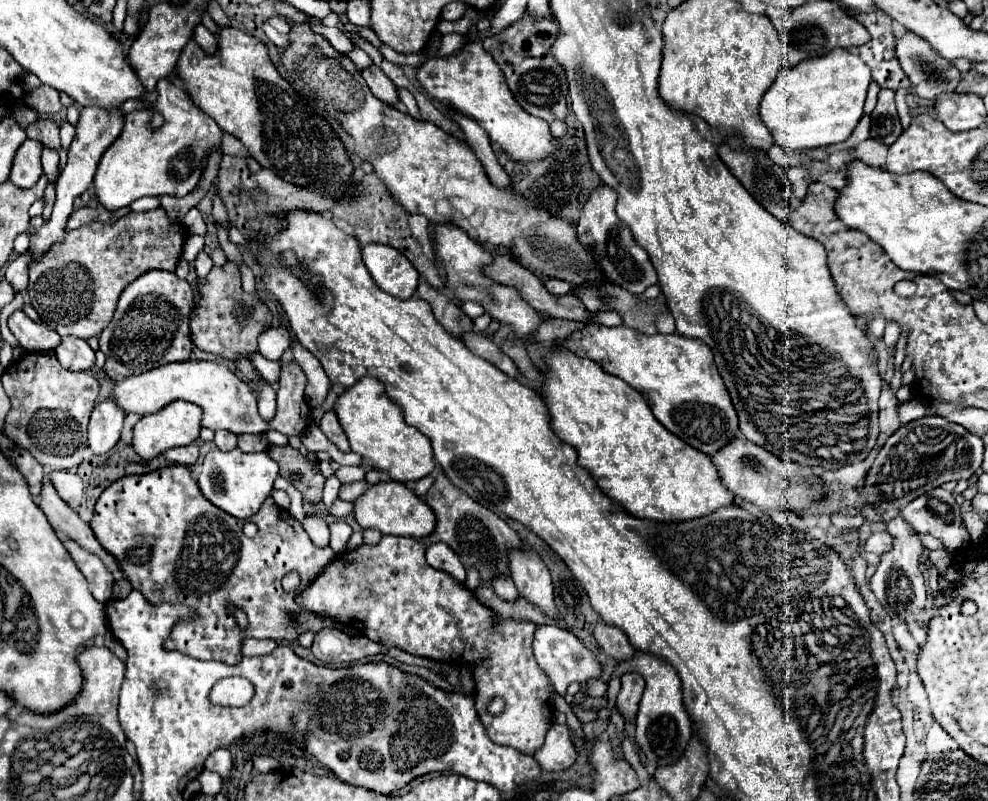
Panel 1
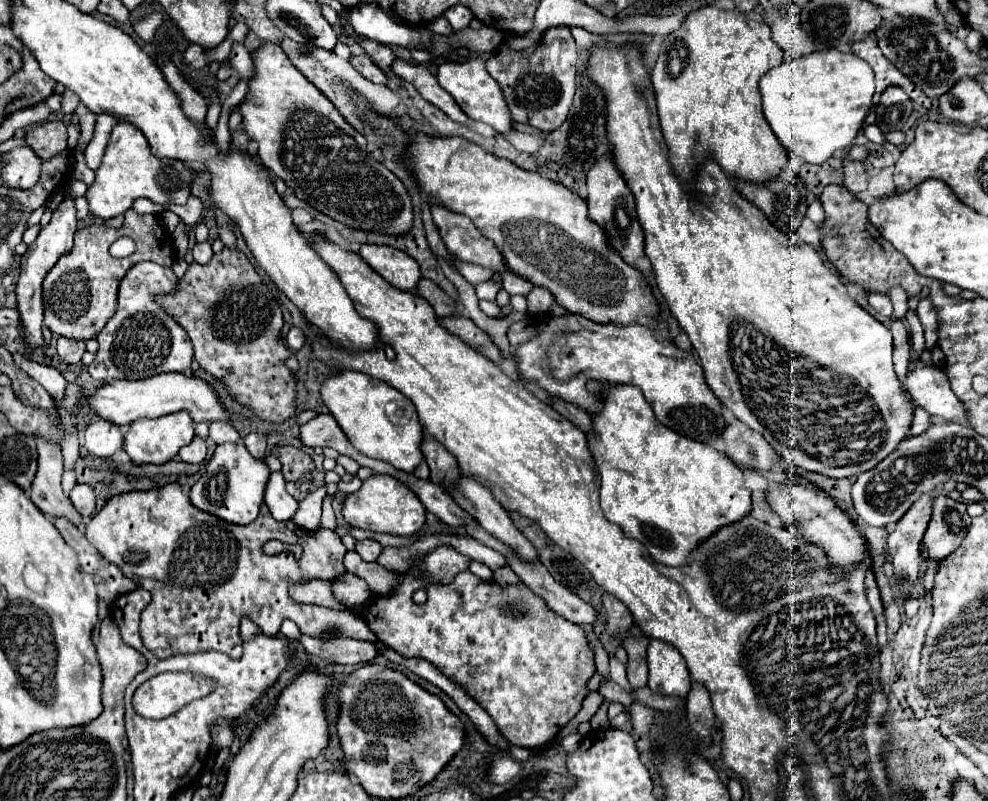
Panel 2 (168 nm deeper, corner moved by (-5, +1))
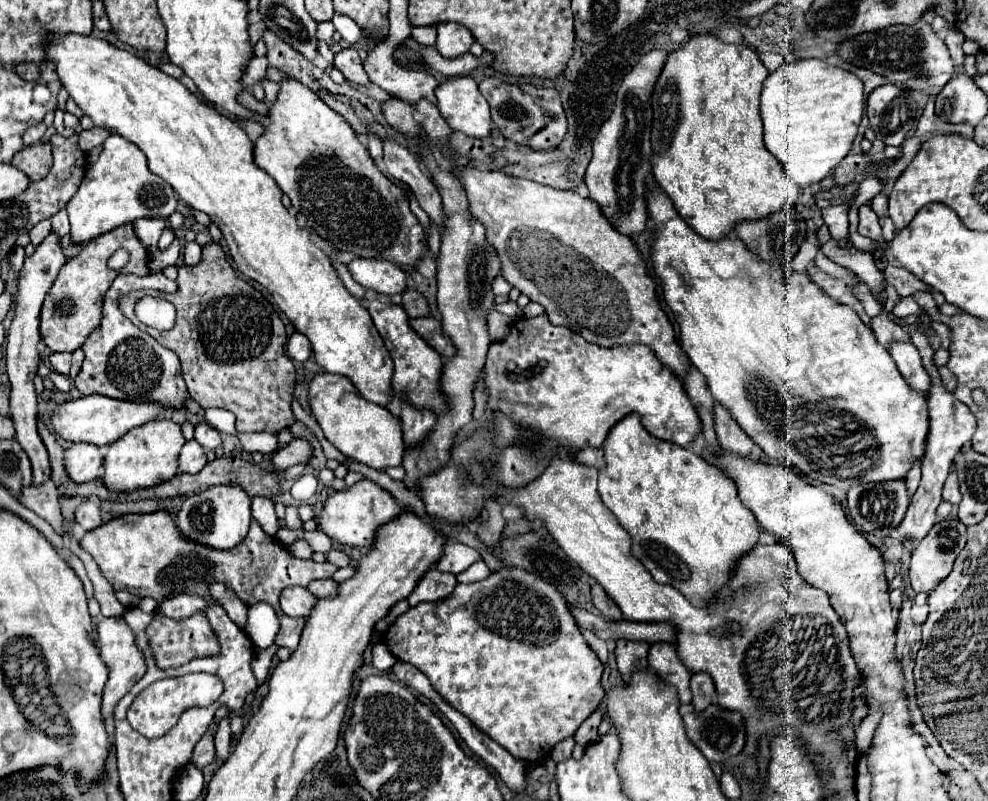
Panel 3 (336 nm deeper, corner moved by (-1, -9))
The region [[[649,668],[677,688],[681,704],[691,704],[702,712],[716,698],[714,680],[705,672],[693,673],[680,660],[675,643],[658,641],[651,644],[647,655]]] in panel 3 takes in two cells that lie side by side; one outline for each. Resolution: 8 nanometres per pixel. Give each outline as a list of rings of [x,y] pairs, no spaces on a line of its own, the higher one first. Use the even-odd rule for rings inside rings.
[[[658,641],[651,644],[647,660],[649,668],[663,681],[677,688],[681,704],[691,704],[691,671],[680,660],[675,643]]]
[[[691,672],[690,687],[691,705],[694,706],[696,712],[702,712],[716,698],[714,680],[705,672]]]

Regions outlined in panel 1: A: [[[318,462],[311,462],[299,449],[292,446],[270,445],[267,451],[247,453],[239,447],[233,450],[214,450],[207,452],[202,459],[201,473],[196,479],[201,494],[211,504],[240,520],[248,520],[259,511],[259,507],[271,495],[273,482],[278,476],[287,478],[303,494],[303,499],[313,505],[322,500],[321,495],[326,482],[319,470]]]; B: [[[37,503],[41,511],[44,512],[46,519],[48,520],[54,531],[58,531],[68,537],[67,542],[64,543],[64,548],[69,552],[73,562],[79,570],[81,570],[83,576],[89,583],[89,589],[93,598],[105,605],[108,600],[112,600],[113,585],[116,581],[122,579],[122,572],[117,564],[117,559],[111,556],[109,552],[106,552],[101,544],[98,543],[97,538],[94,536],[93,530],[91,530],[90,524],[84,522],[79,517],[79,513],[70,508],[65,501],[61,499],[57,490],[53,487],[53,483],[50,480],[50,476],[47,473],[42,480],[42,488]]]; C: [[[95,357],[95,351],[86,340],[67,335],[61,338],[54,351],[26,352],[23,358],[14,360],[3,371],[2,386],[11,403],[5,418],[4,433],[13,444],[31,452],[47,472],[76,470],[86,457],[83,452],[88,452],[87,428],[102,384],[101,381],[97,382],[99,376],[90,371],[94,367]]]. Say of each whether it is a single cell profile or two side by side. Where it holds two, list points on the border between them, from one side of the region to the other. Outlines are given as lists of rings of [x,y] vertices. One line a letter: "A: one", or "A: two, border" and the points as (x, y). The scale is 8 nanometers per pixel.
A: two, border (267, 451), (266, 453), (276, 463), (280, 475)
B: two, border (68, 539), (72, 538), (94, 553), (116, 580)
C: two, border (54, 351), (54, 355), (66, 369), (89, 371)

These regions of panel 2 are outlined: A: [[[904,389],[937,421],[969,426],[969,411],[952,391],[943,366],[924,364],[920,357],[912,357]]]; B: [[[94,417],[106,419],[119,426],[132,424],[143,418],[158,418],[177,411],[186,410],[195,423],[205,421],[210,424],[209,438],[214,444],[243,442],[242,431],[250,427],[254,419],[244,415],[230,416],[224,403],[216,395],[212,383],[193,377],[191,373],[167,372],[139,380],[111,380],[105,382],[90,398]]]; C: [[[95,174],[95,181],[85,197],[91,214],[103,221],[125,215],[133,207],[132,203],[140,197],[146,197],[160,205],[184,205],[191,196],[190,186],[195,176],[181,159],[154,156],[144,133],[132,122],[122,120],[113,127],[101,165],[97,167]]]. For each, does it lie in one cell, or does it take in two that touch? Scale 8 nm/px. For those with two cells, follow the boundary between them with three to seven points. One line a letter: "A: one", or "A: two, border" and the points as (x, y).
A: one
B: two, border (210, 424), (215, 421), (228, 422), (241, 433)
C: one

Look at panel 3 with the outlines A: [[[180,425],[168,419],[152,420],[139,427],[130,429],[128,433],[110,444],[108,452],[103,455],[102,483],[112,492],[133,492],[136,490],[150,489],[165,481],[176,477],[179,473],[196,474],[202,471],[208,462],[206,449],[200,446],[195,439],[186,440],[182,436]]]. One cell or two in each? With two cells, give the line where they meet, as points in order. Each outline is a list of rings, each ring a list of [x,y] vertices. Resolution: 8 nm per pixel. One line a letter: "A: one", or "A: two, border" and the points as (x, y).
A: two, border (186, 440), (178, 454), (179, 472)

